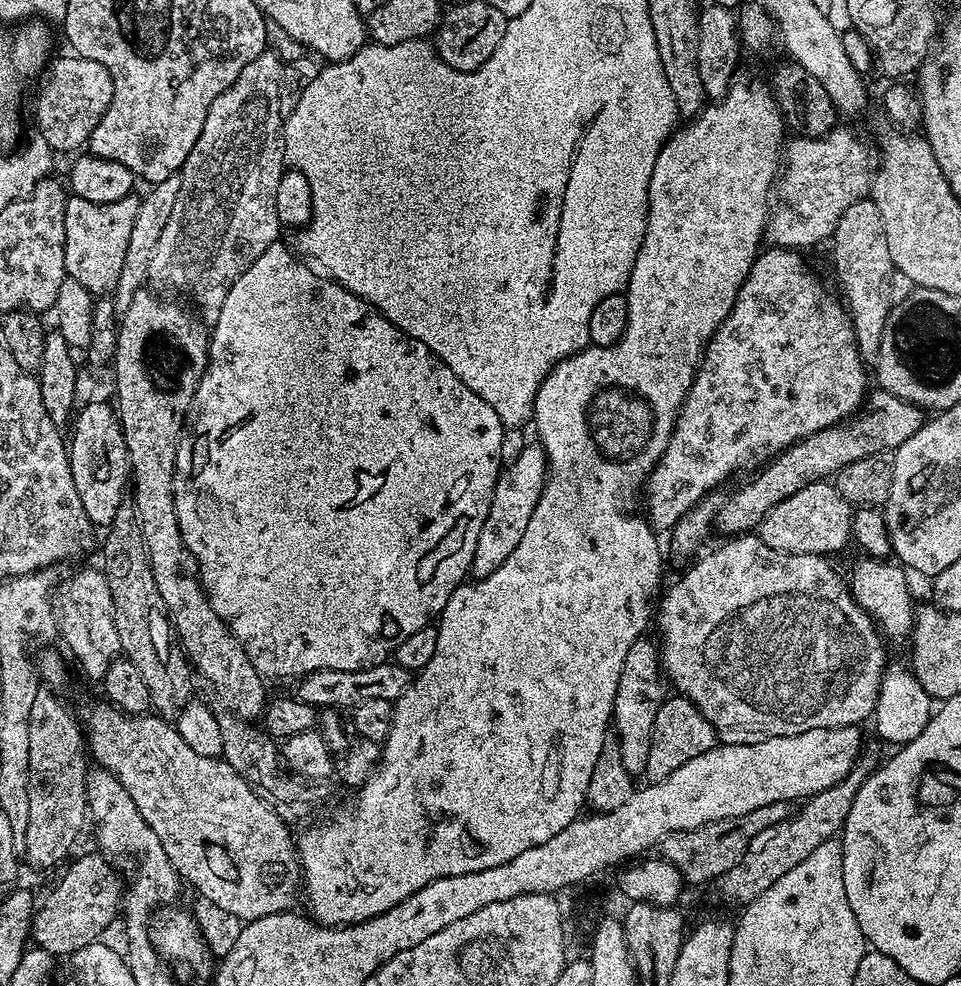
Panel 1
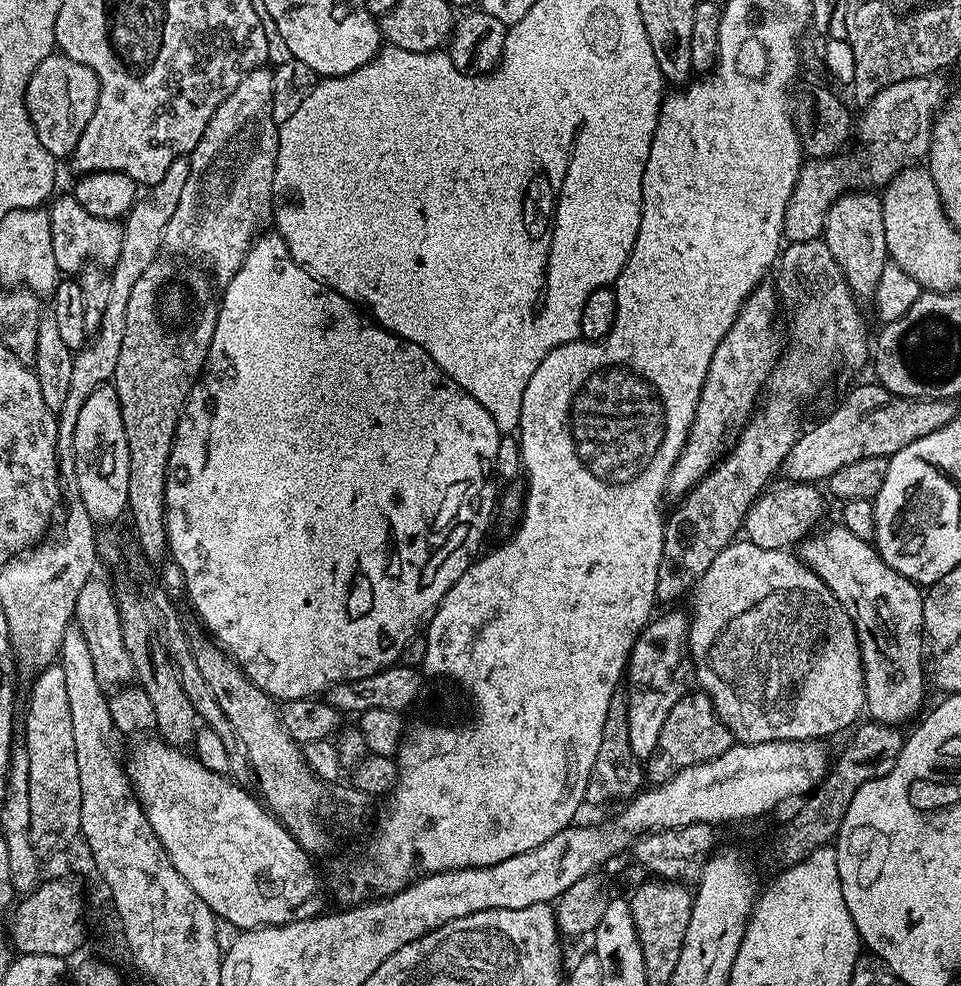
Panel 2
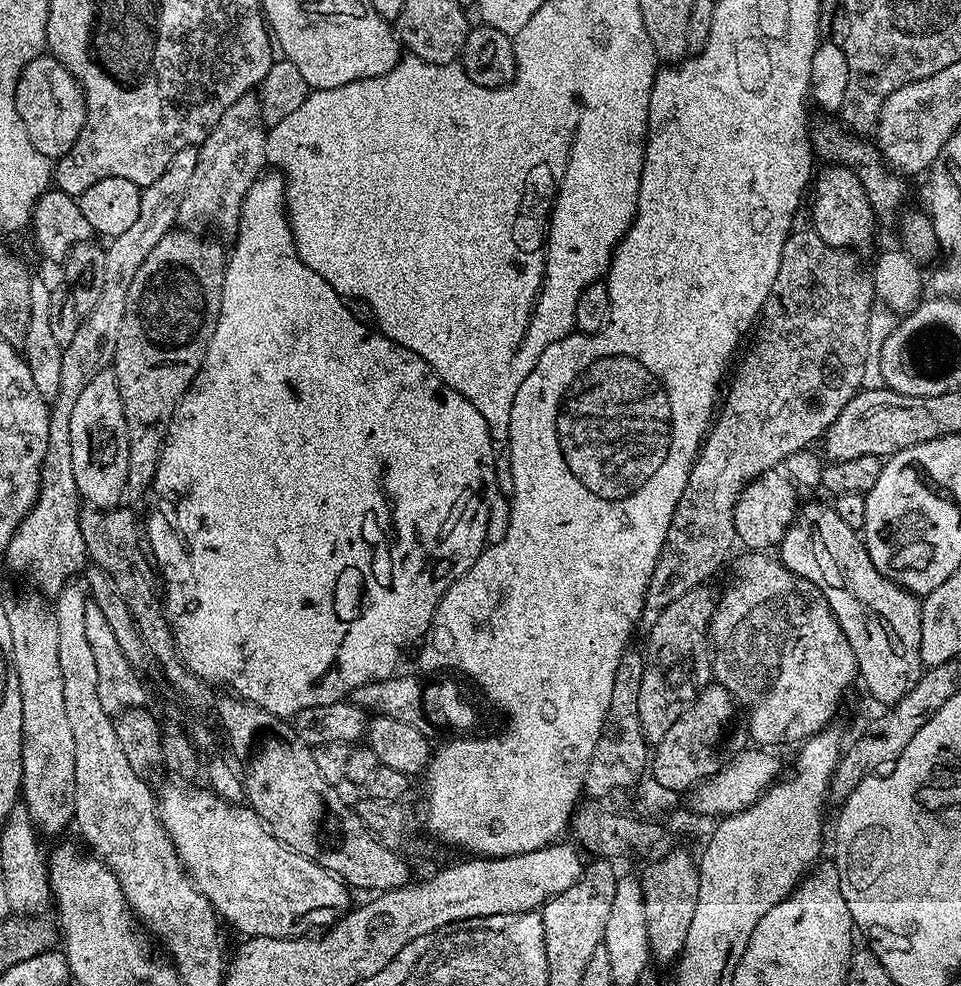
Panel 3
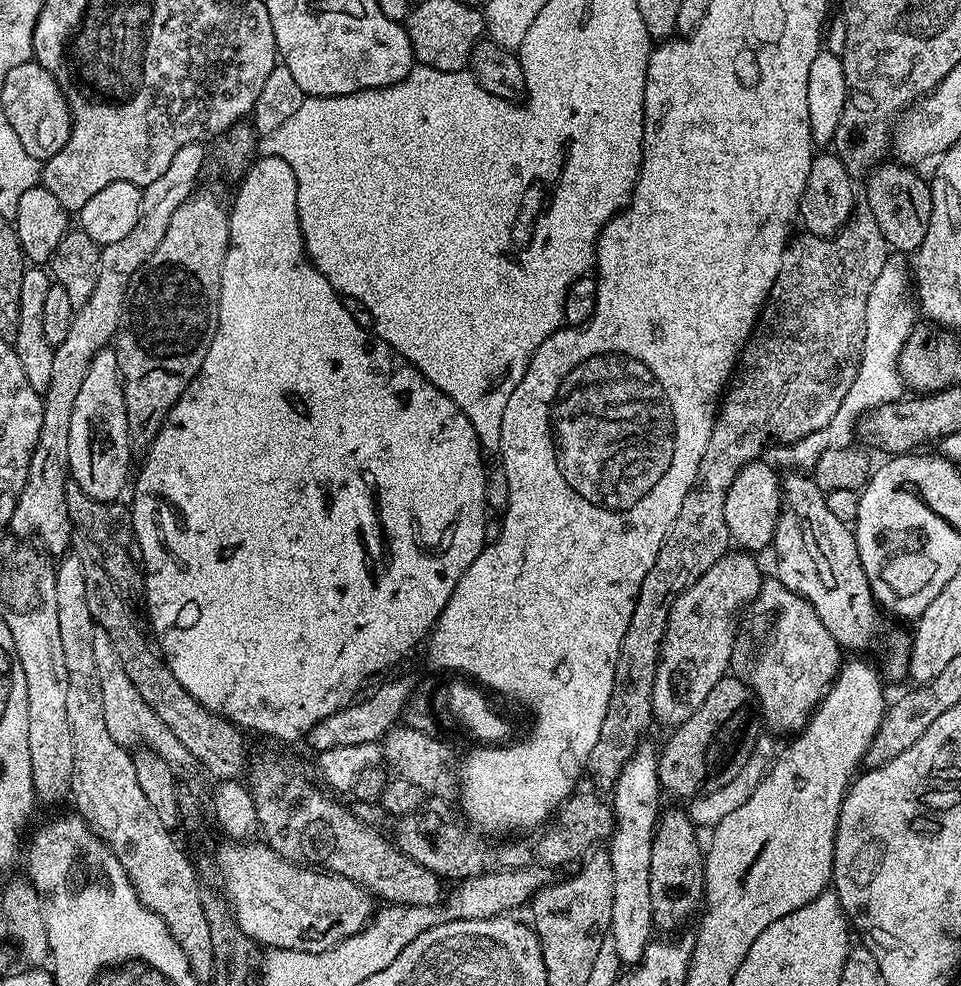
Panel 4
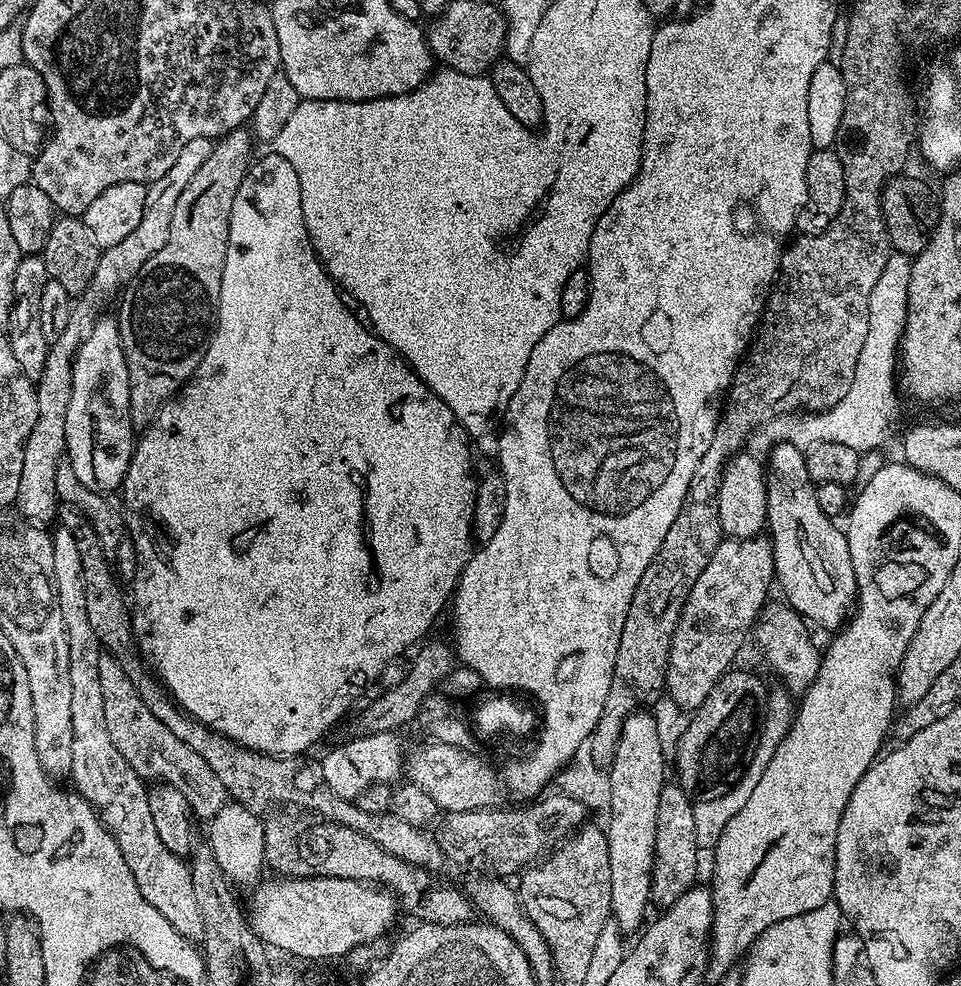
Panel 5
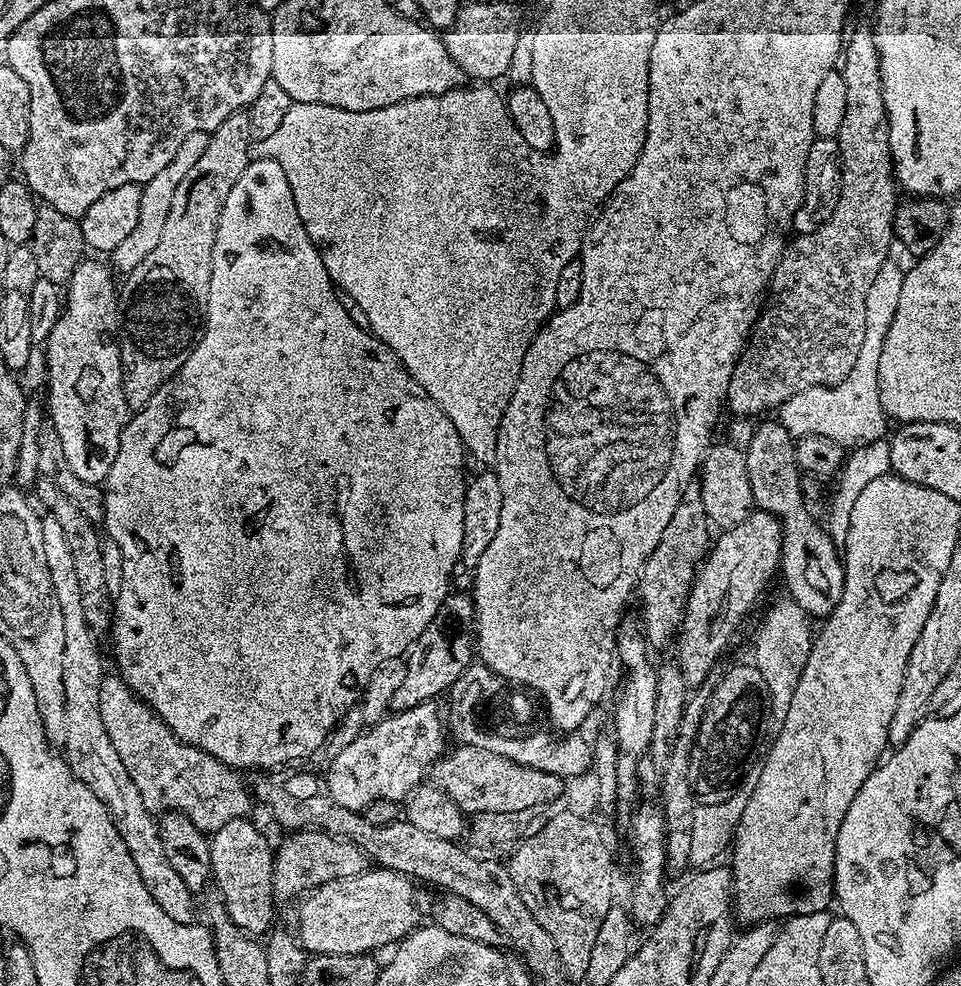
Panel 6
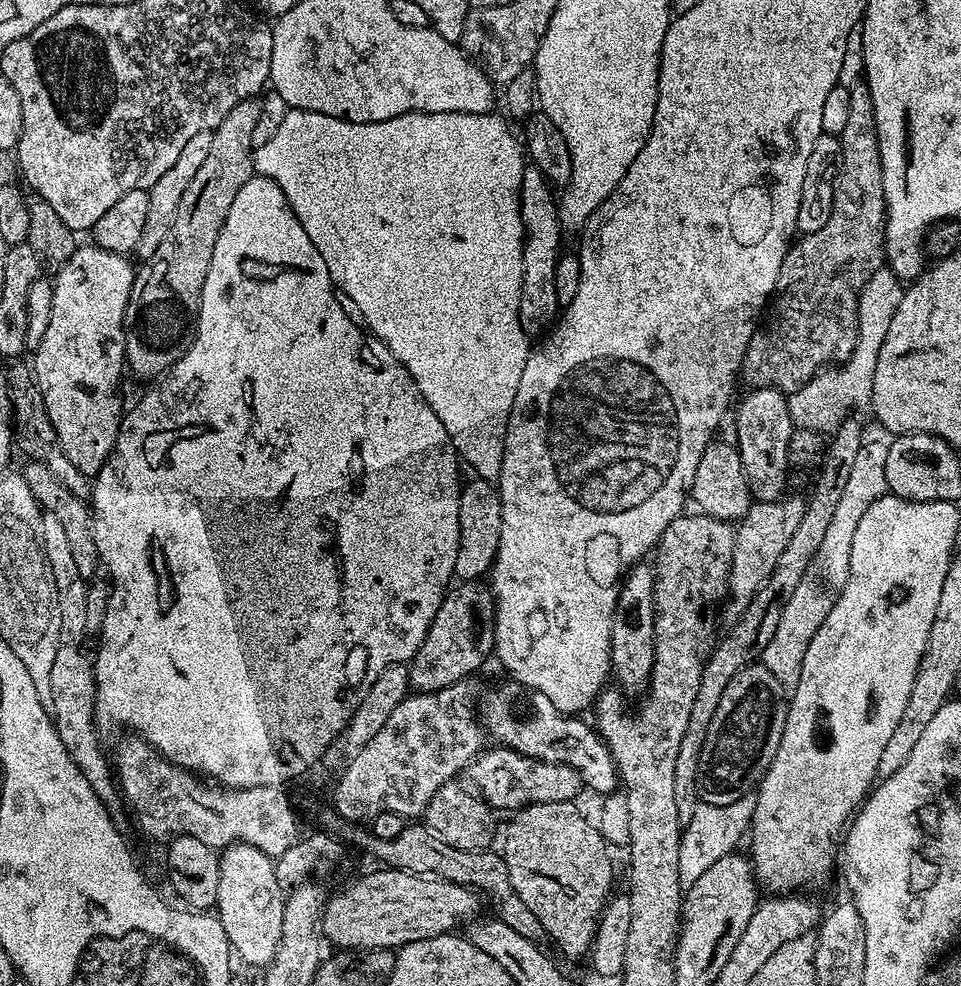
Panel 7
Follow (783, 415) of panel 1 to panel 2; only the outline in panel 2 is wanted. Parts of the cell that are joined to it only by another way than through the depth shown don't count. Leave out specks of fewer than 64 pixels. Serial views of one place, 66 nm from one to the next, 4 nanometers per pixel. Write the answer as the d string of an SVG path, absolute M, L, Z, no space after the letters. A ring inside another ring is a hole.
M768 282L759 284L746 298L726 338L718 342L718 350L714 350L714 358L710 358L710 370L706 370L706 382L698 398L694 422L688 431L684 449L678 462L674 462L674 470L670 470L669 497L683 498L707 472L711 472L725 455L729 443L728 431L739 429L753 415L757 407L756 395L759 392L761 395L778 359L776 332L772 329L776 308L778 312L777 289Z

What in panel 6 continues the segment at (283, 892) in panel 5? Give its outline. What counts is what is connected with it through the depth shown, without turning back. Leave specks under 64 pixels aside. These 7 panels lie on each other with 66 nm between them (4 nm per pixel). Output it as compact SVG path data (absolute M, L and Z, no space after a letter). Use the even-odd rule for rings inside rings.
M379 866L353 880L326 882L299 901L299 942L305 953L317 956L372 954L377 951L375 948L395 946L421 923L415 887L417 885L401 872Z

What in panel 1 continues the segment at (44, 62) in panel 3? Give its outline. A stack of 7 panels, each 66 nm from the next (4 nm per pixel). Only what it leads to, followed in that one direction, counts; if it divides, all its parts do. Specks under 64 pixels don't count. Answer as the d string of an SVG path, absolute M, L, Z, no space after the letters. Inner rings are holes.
M75 54L67 55L57 55L47 65L46 75L43 77L44 85L36 96L36 124L40 127L37 128L38 134L46 138L56 154L72 151L75 153L87 145L94 134L94 126L102 122L102 114L106 114L110 98L114 94L110 70L106 70L102 62L94 62Z

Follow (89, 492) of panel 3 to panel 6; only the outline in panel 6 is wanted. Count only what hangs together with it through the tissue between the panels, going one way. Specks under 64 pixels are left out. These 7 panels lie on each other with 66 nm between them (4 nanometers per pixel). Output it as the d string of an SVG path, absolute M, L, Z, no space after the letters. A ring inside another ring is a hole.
M91 258L85 259L80 265L74 270L74 274L72 275L71 280L68 281L66 285L66 299L63 301L62 304L62 311L60 317L58 318L58 322L54 326L54 330L48 335L46 341L46 349L48 348L48 406L46 408L47 413L50 415L50 428L52 424L52 428L56 431L56 436L60 439L60 452L62 455L63 463L68 465L68 468L73 472L75 476L78 478L82 478L82 482L90 482L91 484L95 484L97 486L103 485L104 481L107 480L108 475L111 472L111 467L115 464L115 459L119 456L119 446L122 442L122 432L125 426L128 424L130 419L130 409L128 403L126 402L126 398L124 397L124 367L122 366L122 358L120 357L120 337L118 335L121 327L122 327L122 308L121 305L118 303L118 296L116 300L116 280L117 277L114 275L113 269L109 267L107 263L99 264L96 260L91 260Z

